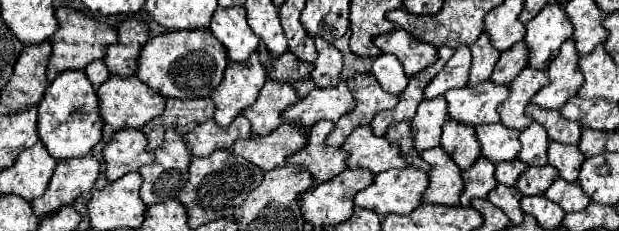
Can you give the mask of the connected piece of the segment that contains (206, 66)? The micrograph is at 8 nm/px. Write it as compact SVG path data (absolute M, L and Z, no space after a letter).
M174 30L144 44L136 74L164 98L204 98L222 82L226 64L226 50L210 30Z

